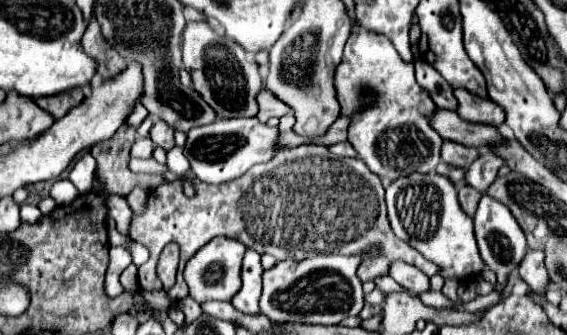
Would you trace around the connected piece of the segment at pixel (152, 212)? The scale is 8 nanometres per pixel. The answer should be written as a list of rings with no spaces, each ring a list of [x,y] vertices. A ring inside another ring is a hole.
[[[298,145],[292,149],[280,149],[268,163],[254,165],[246,175],[222,183],[222,185],[208,185],[208,183],[198,183],[198,195],[188,199],[182,193],[182,183],[172,181],[172,183],[162,183],[156,187],[148,201],[146,209],[142,213],[132,215],[130,223],[130,239],[142,243],[150,251],[148,263],[138,267],[138,285],[144,291],[152,289],[162,289],[162,281],[156,275],[156,263],[160,257],[160,251],[168,243],[176,243],[180,247],[180,267],[178,267],[178,279],[172,289],[168,289],[168,297],[172,301],[180,301],[188,295],[186,281],[182,277],[186,261],[202,249],[210,239],[224,235],[232,239],[240,239],[248,229],[248,247],[254,247],[258,253],[270,253],[282,259],[308,259],[312,255],[326,255],[326,253],[342,253],[342,255],[356,255],[370,245],[378,245],[380,255],[378,259],[364,259],[362,261],[362,281],[374,281],[378,275],[388,275],[388,267],[394,259],[402,259],[406,263],[414,263],[420,271],[424,271],[428,277],[438,273],[438,267],[418,255],[408,243],[402,243],[392,231],[390,223],[386,219],[386,203],[384,203],[384,187],[360,159],[346,159],[346,157],[336,157],[332,155],[324,145]]]

